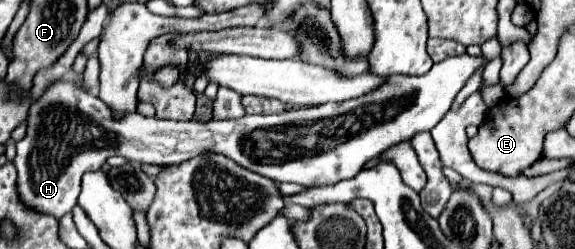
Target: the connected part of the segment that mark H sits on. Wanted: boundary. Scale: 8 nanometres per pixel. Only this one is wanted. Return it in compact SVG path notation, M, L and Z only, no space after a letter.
M452 56L434 64L424 76L388 76L382 88L362 98L290 108L282 114L246 114L238 120L210 122L158 120L134 112L112 120L112 112L98 96L88 94L72 80L56 80L48 84L48 92L40 100L32 102L26 136L16 142L18 196L32 210L62 218L76 206L82 174L100 170L110 156L170 166L208 152L228 156L242 168L274 182L294 182L304 188L332 186L356 176L366 162L378 158L388 148L410 140L418 132L432 130L450 110L472 72L482 64L482 56Z

